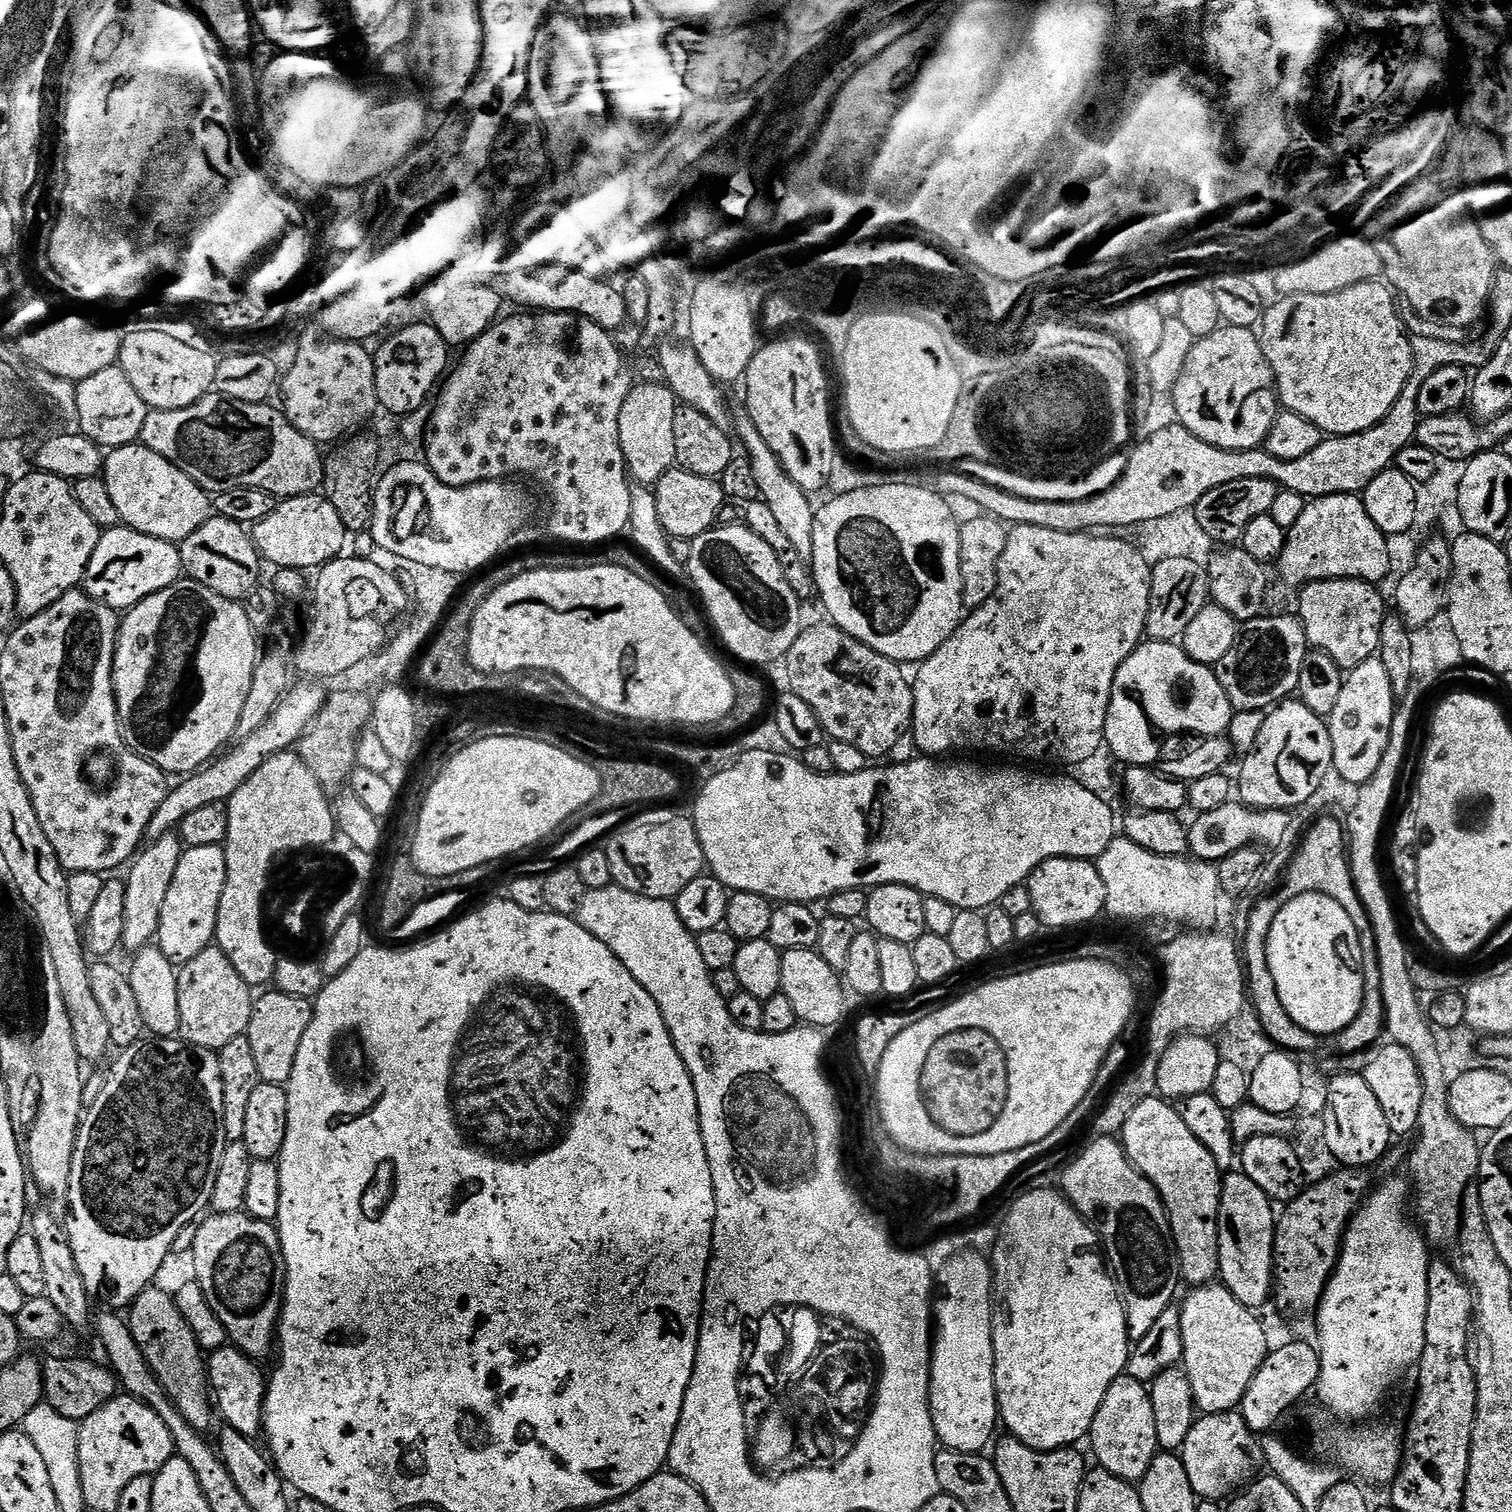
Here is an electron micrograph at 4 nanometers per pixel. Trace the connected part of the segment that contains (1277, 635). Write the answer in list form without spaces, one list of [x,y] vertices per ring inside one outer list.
[[[1261,614],[1256,620],[1247,621],[1239,629],[1234,646],[1230,646],[1226,658],[1214,666],[1218,682],[1222,682],[1222,690],[1226,690],[1236,712],[1264,712],[1289,699],[1296,692],[1302,662],[1310,651],[1304,627],[1295,615],[1268,615]]]

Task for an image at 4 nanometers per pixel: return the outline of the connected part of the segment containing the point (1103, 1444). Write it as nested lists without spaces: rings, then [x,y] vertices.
[[[1127,1374],[1120,1376],[1106,1390],[1102,1406],[1092,1423],[1092,1452],[1101,1469],[1129,1482],[1138,1482],[1146,1474],[1150,1462],[1158,1455],[1154,1412],[1149,1389]]]

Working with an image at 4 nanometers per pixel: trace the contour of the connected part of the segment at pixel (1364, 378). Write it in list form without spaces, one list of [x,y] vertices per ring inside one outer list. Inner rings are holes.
[[[1379,279],[1364,280],[1360,284],[1350,286],[1346,290],[1338,290],[1330,294],[1302,294],[1301,296],[1285,296],[1277,299],[1277,304],[1269,312],[1265,311],[1262,316],[1262,323],[1258,328],[1260,344],[1264,347],[1264,357],[1266,362],[1272,368],[1272,376],[1276,379],[1276,395],[1279,403],[1285,409],[1294,414],[1298,414],[1306,420],[1312,422],[1320,432],[1333,436],[1349,436],[1365,432],[1375,428],[1382,418],[1398,402],[1402,390],[1406,386],[1407,379],[1411,372],[1411,344],[1412,341],[1406,335],[1404,337],[1404,328],[1400,325],[1400,316],[1396,313],[1397,297],[1394,295],[1391,287]]]

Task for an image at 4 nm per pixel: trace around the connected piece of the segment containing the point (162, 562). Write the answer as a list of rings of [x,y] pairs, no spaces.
[[[117,526],[101,535],[84,571],[82,591],[97,605],[127,610],[138,602],[173,587],[181,579],[180,549],[173,541],[150,538],[132,528]]]

